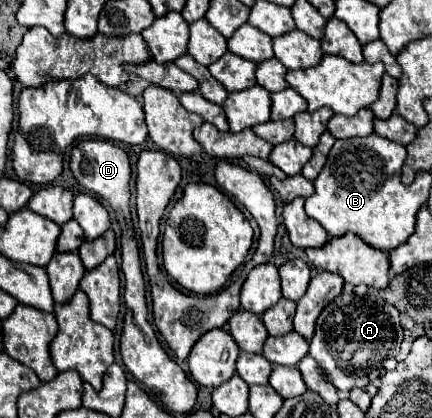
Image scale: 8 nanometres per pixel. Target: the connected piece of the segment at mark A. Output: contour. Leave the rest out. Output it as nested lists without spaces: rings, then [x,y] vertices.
[[[341,293],[321,311],[309,355],[339,391],[351,391],[353,387],[365,387],[371,371],[379,371],[385,359],[397,357],[401,341],[403,331],[399,325],[399,311],[393,305]]]

